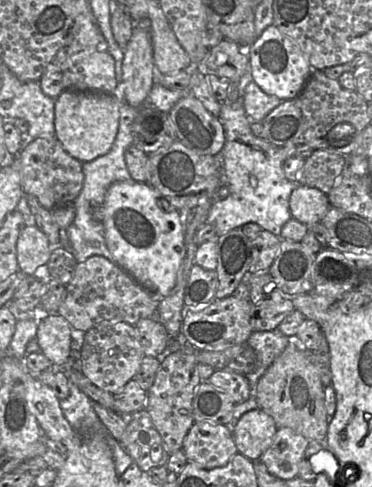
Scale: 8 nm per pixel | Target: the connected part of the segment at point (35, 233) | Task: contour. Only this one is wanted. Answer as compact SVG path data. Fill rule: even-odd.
M34 218L33 221L27 220L17 241L19 271L33 276L38 269L46 267L53 250L47 236L34 224Z

